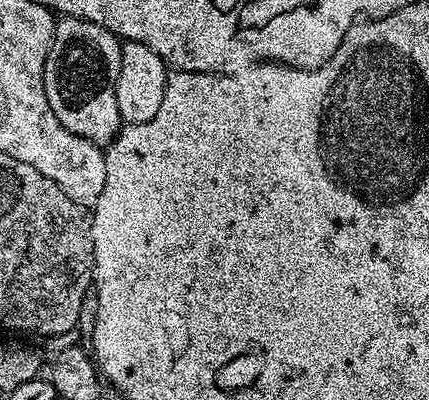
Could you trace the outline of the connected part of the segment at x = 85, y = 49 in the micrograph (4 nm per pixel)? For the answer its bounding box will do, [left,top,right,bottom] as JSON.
[45,16,123,147]

